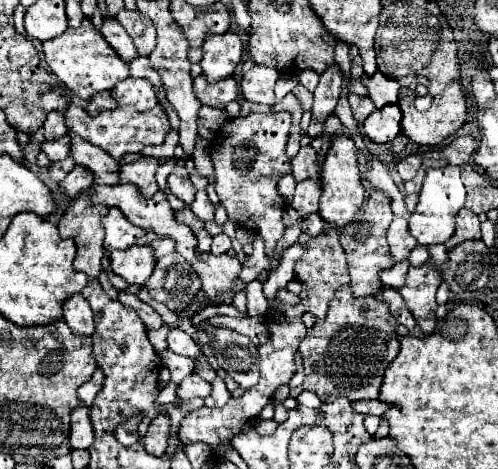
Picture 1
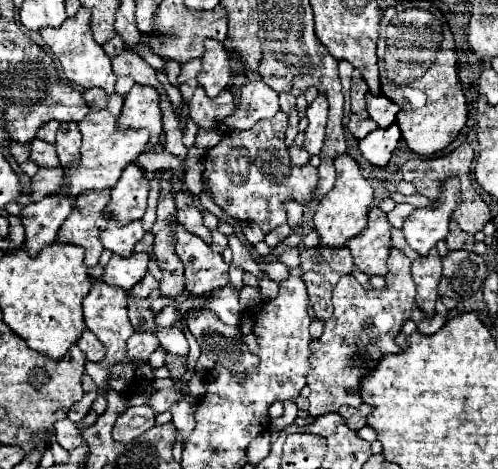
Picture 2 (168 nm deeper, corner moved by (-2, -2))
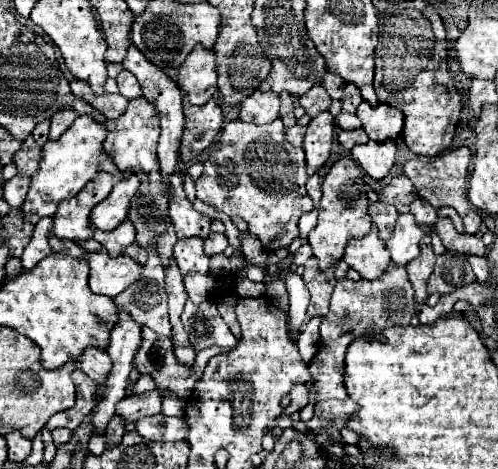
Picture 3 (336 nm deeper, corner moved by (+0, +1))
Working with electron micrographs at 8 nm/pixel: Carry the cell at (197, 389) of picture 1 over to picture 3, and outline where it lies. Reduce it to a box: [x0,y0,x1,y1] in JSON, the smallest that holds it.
[116,390,162,422]

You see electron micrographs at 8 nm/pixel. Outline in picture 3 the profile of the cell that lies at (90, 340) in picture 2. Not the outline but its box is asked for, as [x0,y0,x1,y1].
[78,348,112,384]

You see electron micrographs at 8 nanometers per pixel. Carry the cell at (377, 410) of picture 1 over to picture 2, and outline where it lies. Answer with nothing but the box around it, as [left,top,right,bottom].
[344,405,372,429]

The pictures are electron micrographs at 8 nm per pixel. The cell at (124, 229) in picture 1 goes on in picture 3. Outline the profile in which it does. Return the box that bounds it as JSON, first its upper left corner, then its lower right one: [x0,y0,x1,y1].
[94,220,136,256]

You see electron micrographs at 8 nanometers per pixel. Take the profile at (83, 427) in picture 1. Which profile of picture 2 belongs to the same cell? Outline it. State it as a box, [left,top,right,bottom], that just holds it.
[56,417,84,451]

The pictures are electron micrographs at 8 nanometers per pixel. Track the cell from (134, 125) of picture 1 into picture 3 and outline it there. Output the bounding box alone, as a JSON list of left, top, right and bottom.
[22,116,108,224]

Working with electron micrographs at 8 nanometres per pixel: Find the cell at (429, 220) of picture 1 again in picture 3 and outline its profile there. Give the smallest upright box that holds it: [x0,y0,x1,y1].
[386,214,426,266]

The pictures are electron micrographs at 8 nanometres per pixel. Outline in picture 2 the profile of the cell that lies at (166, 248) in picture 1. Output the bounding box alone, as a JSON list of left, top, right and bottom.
[130,273,158,297]

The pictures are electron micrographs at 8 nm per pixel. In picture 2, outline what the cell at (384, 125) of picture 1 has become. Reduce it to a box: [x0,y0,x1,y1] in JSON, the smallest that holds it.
[360,123,400,167]

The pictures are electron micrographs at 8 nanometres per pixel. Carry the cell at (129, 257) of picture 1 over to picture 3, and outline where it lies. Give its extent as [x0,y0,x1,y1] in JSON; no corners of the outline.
[80,250,142,298]

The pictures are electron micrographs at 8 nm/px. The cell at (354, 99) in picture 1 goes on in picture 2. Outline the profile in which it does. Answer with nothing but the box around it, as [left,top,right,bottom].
[348,113,374,139]

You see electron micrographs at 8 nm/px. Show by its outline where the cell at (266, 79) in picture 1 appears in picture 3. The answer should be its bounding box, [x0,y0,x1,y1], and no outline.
[240,90,280,124]

